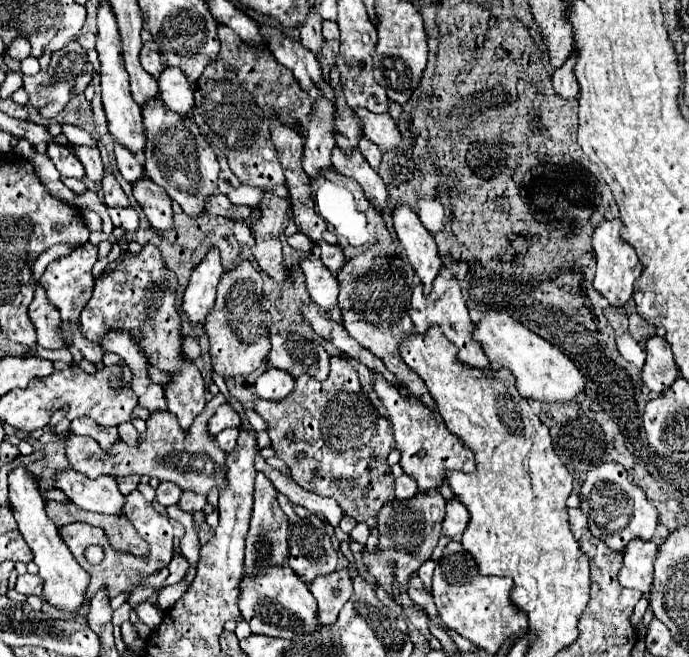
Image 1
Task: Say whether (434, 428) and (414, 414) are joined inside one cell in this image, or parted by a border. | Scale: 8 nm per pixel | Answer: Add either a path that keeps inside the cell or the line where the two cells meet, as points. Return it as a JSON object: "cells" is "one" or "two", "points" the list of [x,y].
{"cells":"one","points":[[426,417]]}

